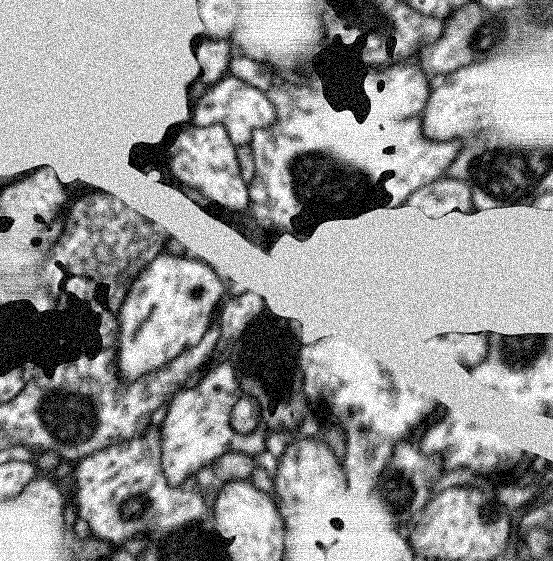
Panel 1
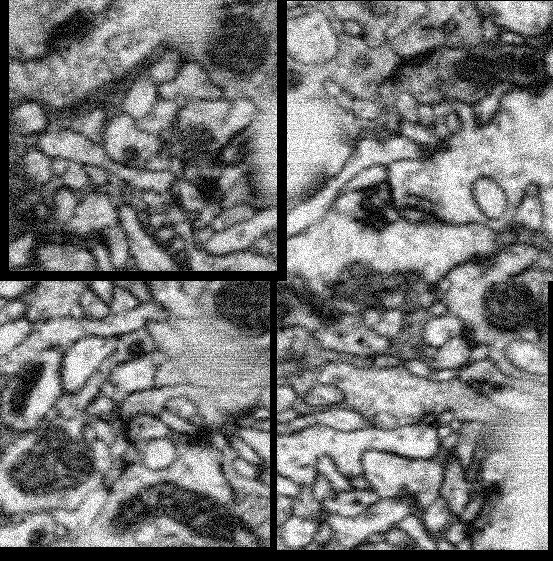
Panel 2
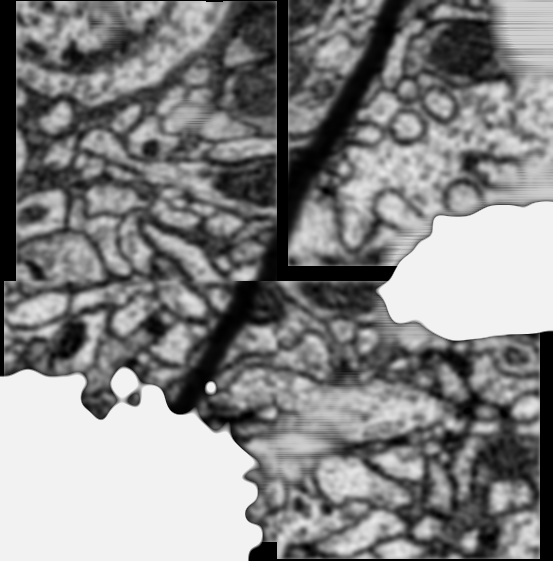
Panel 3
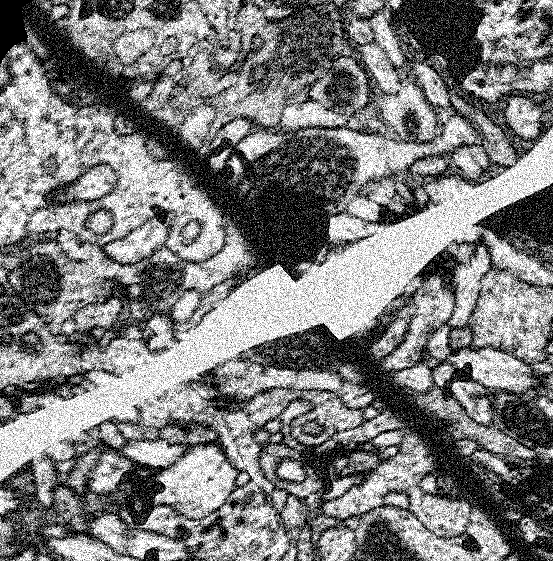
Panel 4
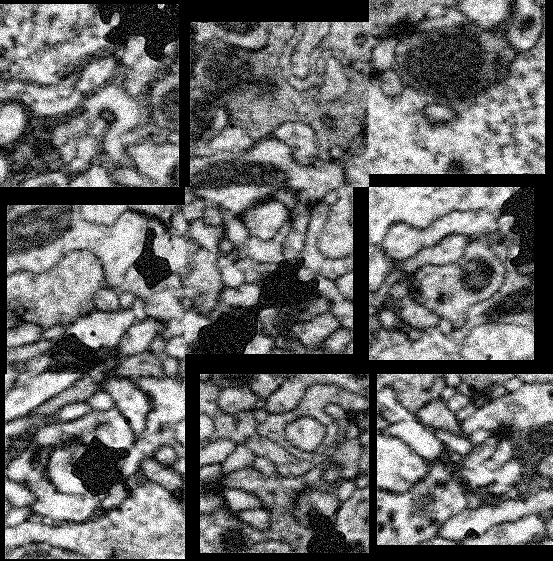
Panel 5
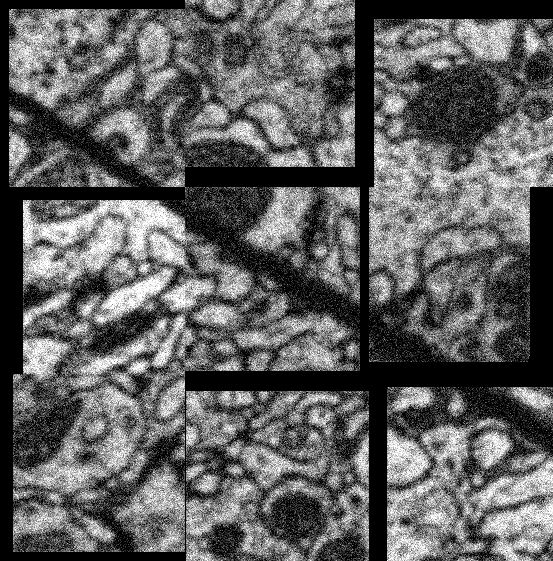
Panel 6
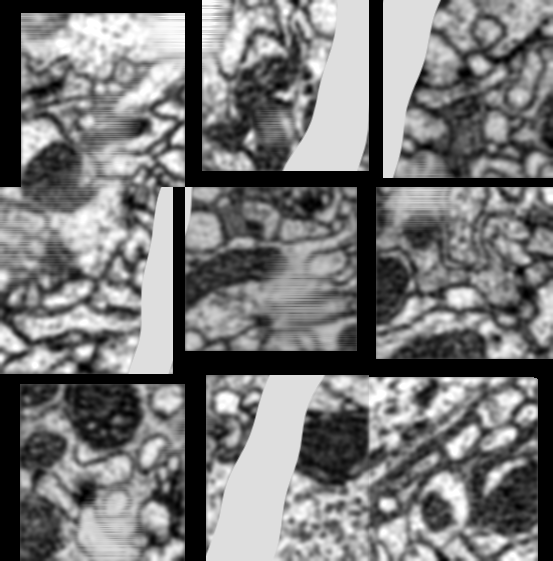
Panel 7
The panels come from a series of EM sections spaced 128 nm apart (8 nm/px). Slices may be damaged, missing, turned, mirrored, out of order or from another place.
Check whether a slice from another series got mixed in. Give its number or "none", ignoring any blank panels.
1

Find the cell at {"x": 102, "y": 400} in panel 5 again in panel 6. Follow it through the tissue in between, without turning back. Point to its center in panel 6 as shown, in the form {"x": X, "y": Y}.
{"x": 86, "y": 381}

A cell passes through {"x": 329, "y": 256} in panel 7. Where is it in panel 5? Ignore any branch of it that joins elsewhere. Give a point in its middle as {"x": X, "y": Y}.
{"x": 478, "y": 475}

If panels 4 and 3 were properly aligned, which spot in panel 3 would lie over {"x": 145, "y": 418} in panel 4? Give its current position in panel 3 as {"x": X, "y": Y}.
{"x": 381, "y": 420}

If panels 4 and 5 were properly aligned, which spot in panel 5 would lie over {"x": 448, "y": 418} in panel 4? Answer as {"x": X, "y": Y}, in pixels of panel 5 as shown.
{"x": 110, "y": 379}

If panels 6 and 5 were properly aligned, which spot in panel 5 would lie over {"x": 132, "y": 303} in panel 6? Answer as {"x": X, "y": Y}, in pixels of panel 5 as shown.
{"x": 111, "y": 326}

